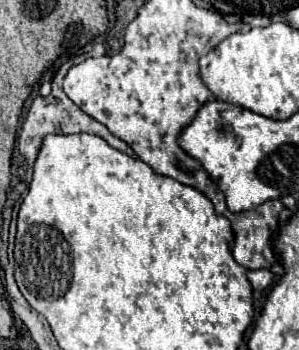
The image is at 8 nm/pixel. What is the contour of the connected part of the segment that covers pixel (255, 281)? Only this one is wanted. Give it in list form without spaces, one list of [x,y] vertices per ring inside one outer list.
[[[256,269],[256,271],[248,271],[248,281],[252,283],[254,289],[266,289],[270,283],[274,281],[274,274],[270,273],[268,269]]]

